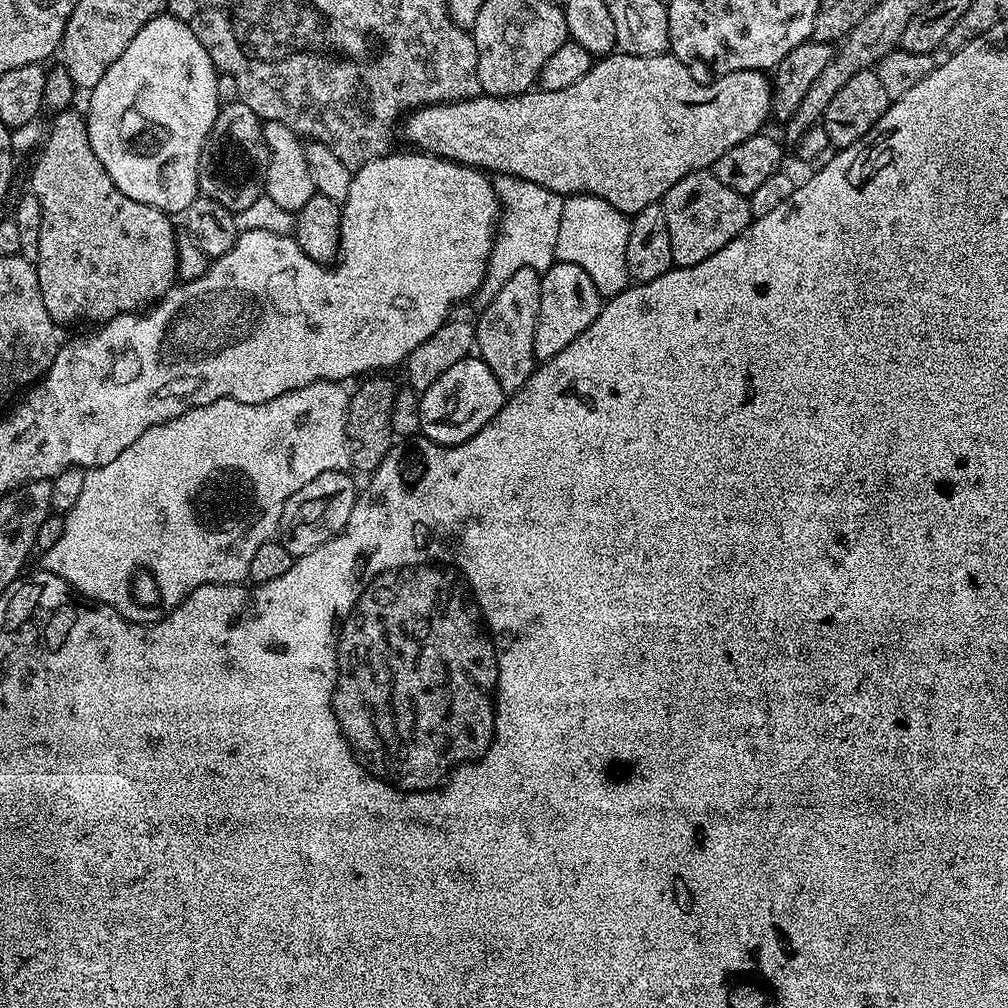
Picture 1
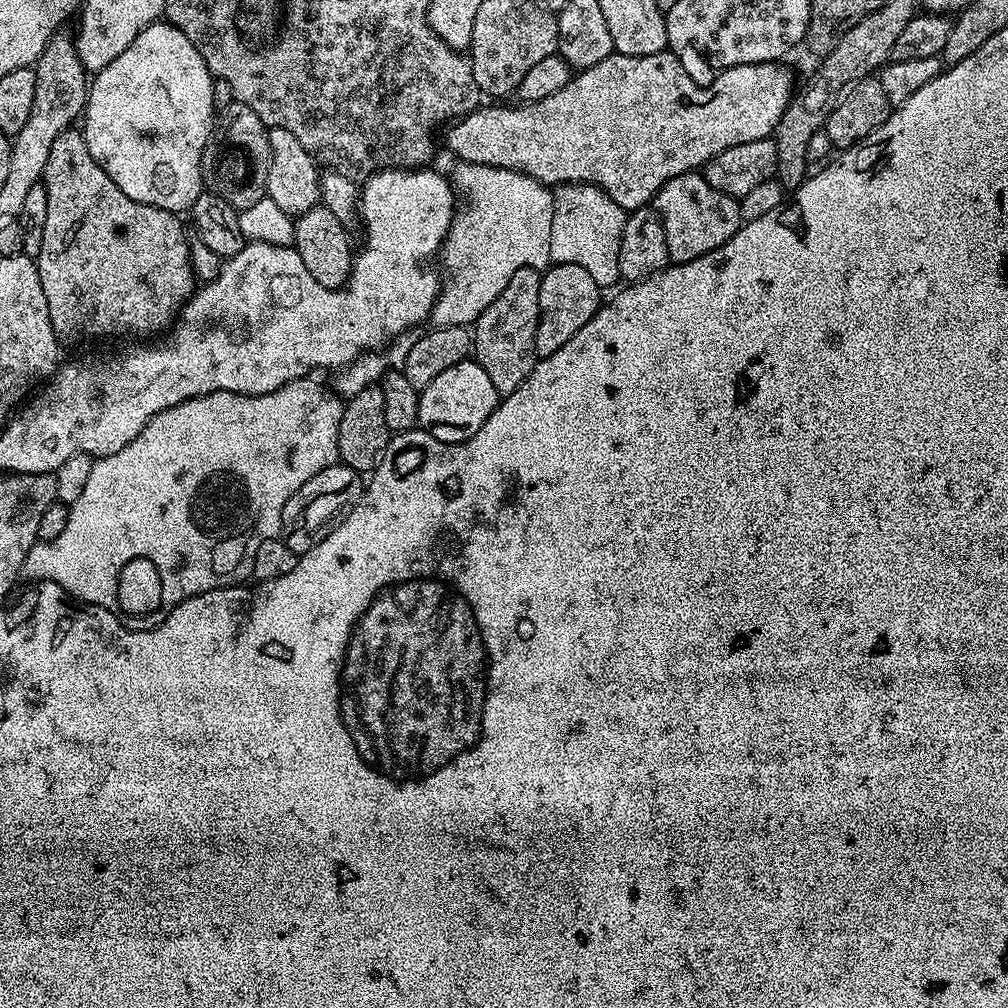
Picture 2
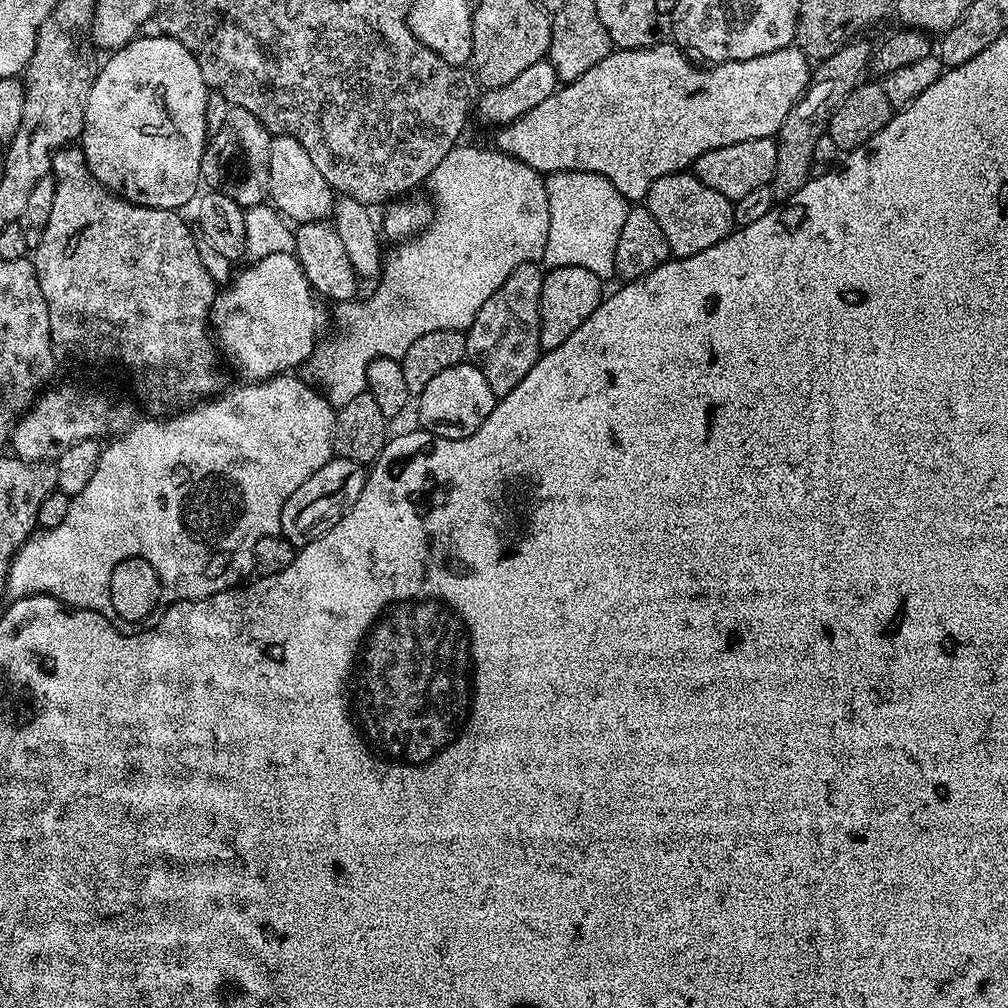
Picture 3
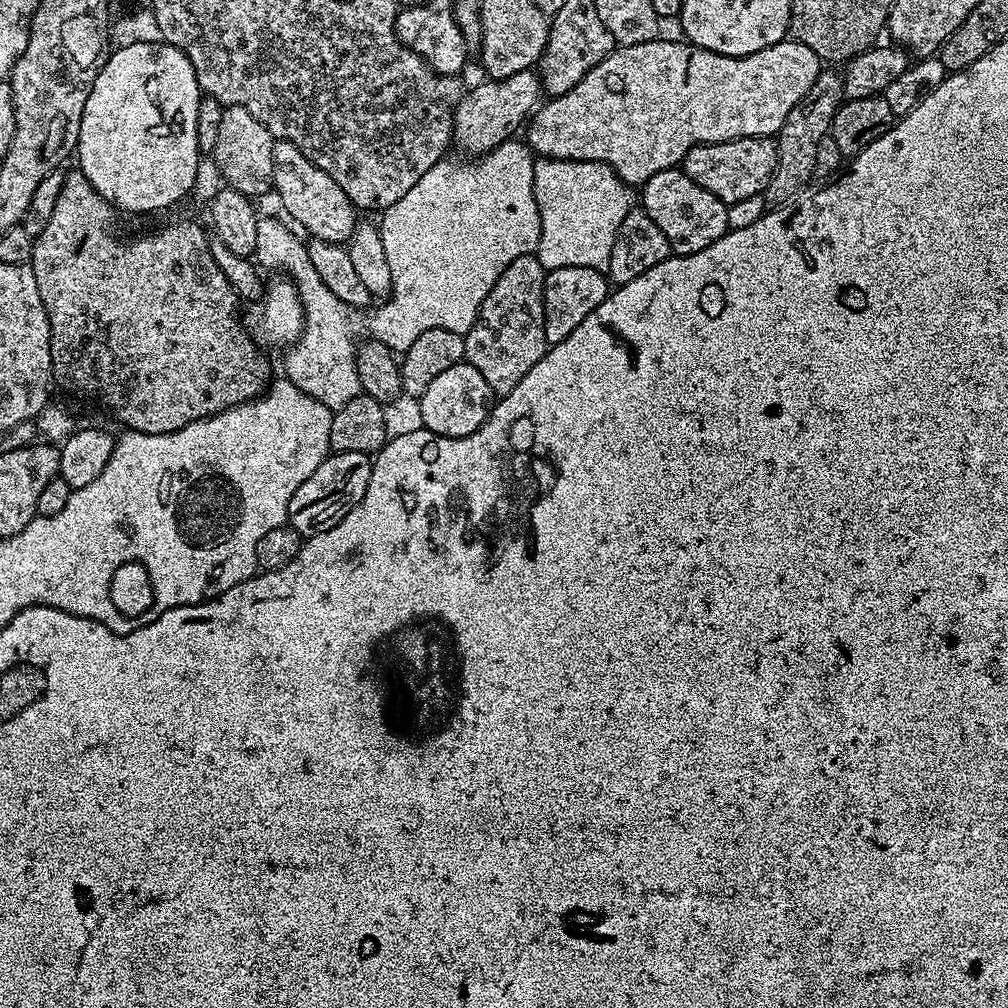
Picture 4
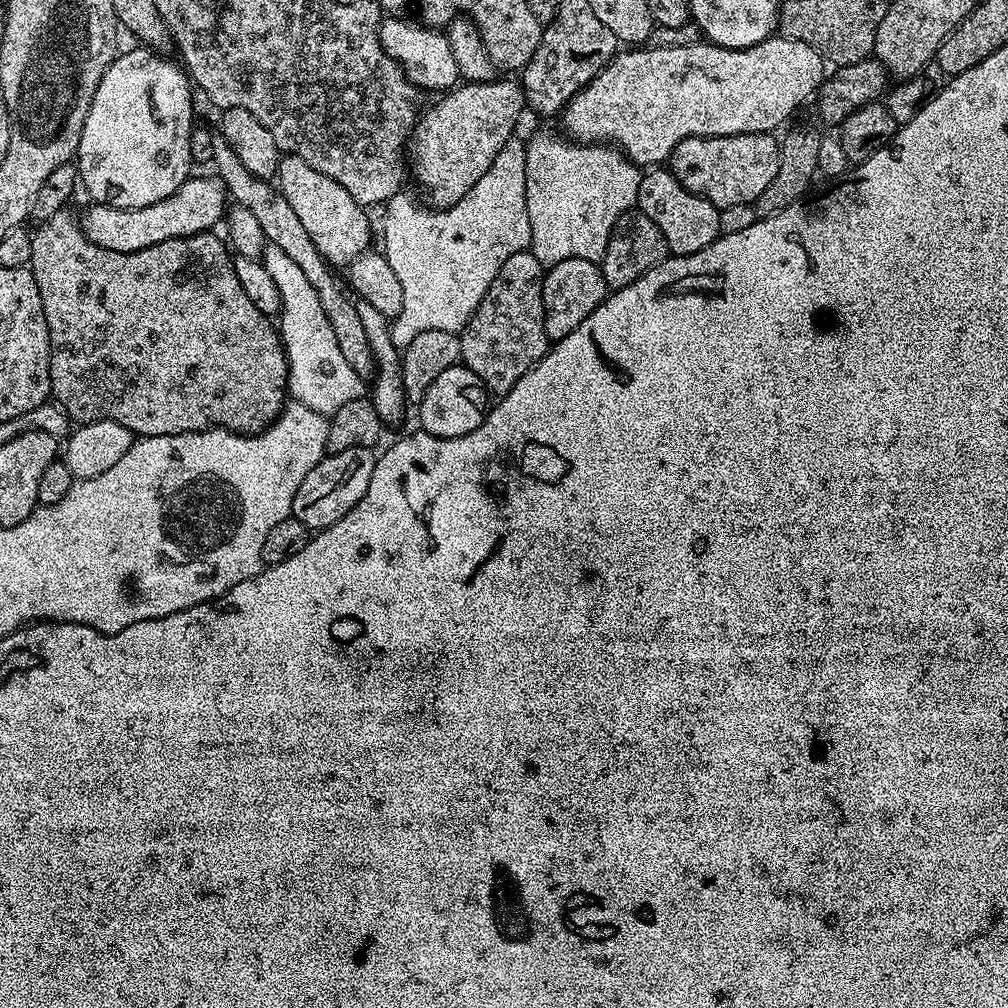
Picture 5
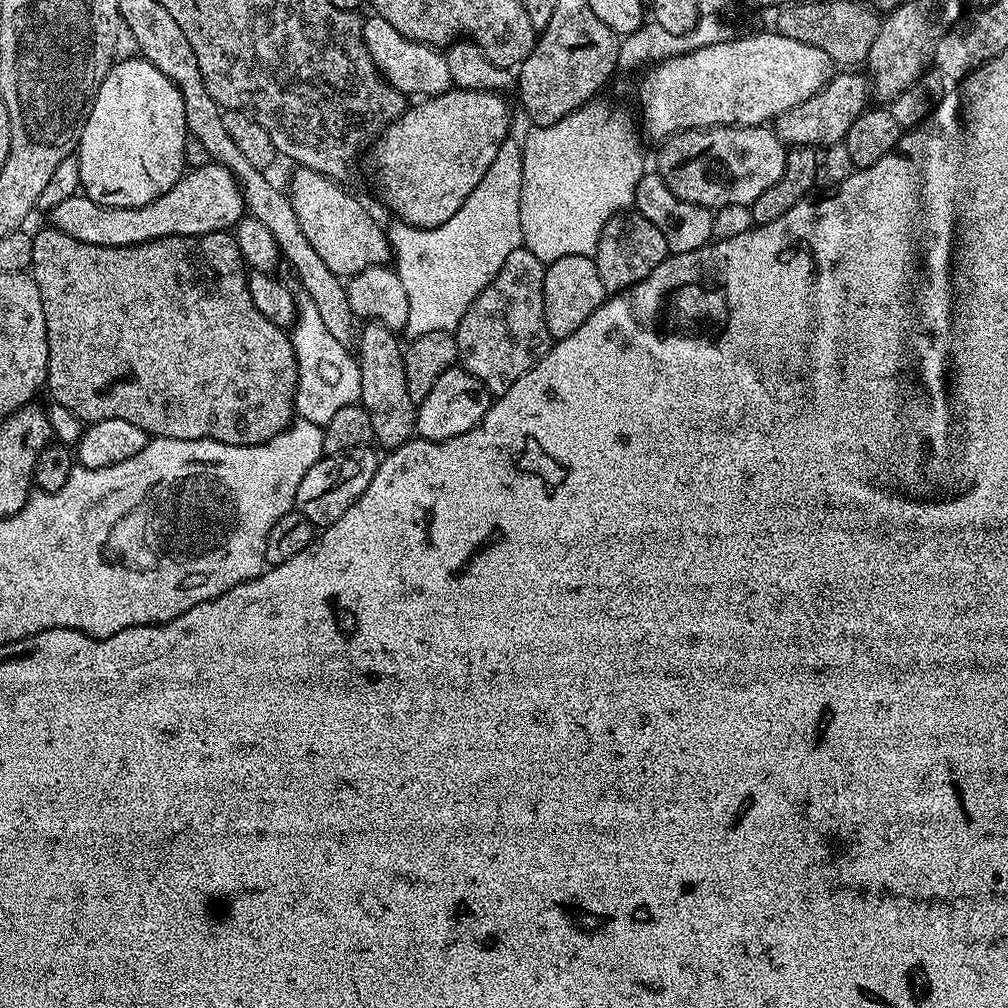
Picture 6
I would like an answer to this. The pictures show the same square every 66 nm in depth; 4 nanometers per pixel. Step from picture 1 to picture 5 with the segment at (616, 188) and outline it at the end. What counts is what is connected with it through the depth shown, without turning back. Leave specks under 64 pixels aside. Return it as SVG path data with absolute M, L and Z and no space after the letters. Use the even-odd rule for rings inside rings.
M773 34L768 39L758 42L749 48L723 48L717 44L697 42L694 44L660 44L652 46L636 46L631 50L617 51L612 60L602 69L582 91L564 107L562 119L564 128L573 141L582 144L598 144L603 142L608 146L615 146L637 166L660 166L671 157L674 146L691 136L737 136L751 132L775 133L779 124L784 124L792 116L795 108L800 108L808 99L811 101L817 95L818 89L826 79L826 61L814 49L806 46L806 42L794 42L790 38Z

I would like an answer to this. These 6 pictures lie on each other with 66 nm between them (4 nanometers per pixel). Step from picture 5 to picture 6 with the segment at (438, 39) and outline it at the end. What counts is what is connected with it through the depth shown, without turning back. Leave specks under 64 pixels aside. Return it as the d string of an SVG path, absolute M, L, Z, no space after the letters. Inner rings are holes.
M375 14L363 21L364 44L372 55L377 72L384 77L386 83L394 86L405 98L431 98L441 96L453 87L450 69L446 67L444 52L430 44L420 44L416 40L407 40L386 18Z

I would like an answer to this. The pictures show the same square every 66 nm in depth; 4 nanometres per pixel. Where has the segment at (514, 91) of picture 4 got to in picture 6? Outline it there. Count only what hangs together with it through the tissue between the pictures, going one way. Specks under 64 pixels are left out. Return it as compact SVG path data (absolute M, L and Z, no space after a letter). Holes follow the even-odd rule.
M453 87L441 96L413 103L416 104L413 108L412 105L405 107L403 114L380 133L370 148L372 172L385 206L396 215L397 221L419 228L437 228L458 214L462 202L470 198L474 186L490 170L490 162L494 162L502 142L509 139L508 104L504 99L498 92Z

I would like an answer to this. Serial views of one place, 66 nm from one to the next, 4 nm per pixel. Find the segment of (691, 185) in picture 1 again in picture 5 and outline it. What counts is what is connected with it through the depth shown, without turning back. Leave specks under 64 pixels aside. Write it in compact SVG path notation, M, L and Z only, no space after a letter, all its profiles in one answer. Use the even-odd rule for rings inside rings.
M652 166L640 177L636 208L662 230L662 238L666 238L669 253L674 256L698 254L698 250L706 250L710 242L714 242L722 234L720 230L720 209L709 200L686 190L678 178L667 167Z

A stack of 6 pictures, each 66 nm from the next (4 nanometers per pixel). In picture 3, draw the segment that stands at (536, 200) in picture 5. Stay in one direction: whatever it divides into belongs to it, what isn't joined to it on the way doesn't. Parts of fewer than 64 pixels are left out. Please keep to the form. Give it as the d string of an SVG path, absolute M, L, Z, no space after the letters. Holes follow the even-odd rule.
M553 172L544 185L550 202L550 234L546 238L543 267L582 266L601 282L613 279L614 250L626 223L629 201L606 178L593 172Z

